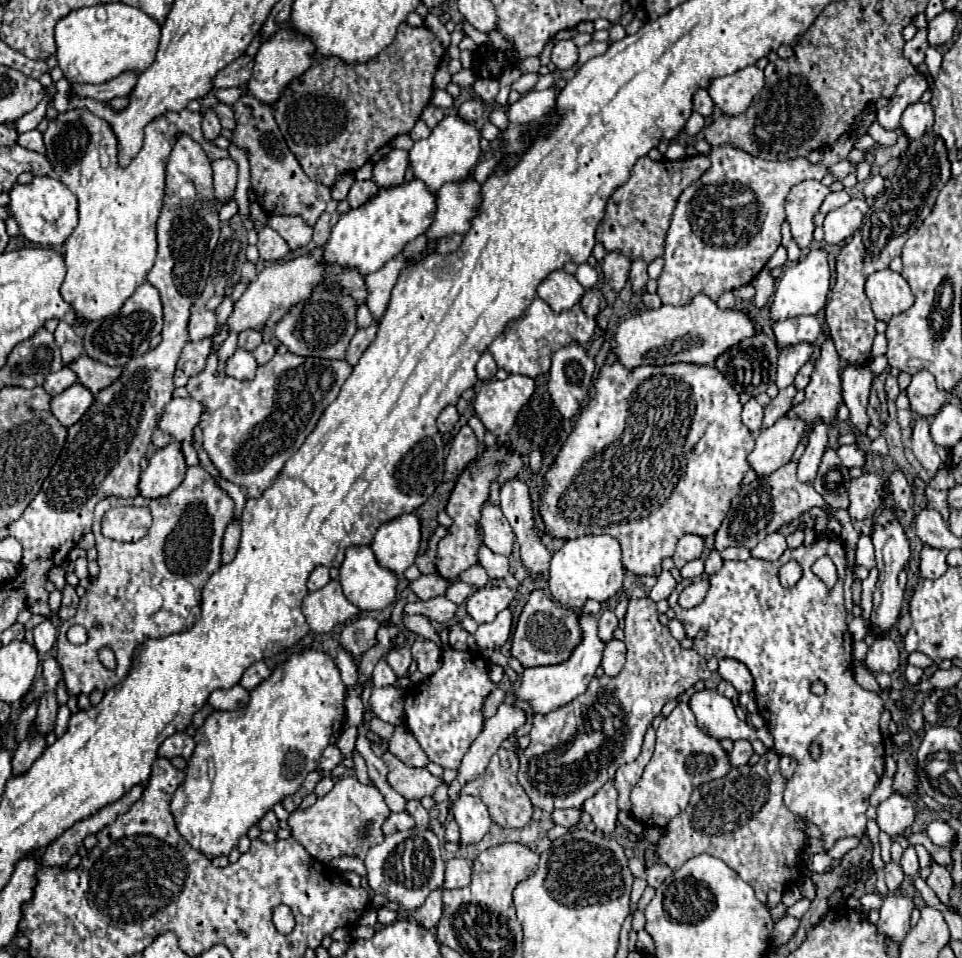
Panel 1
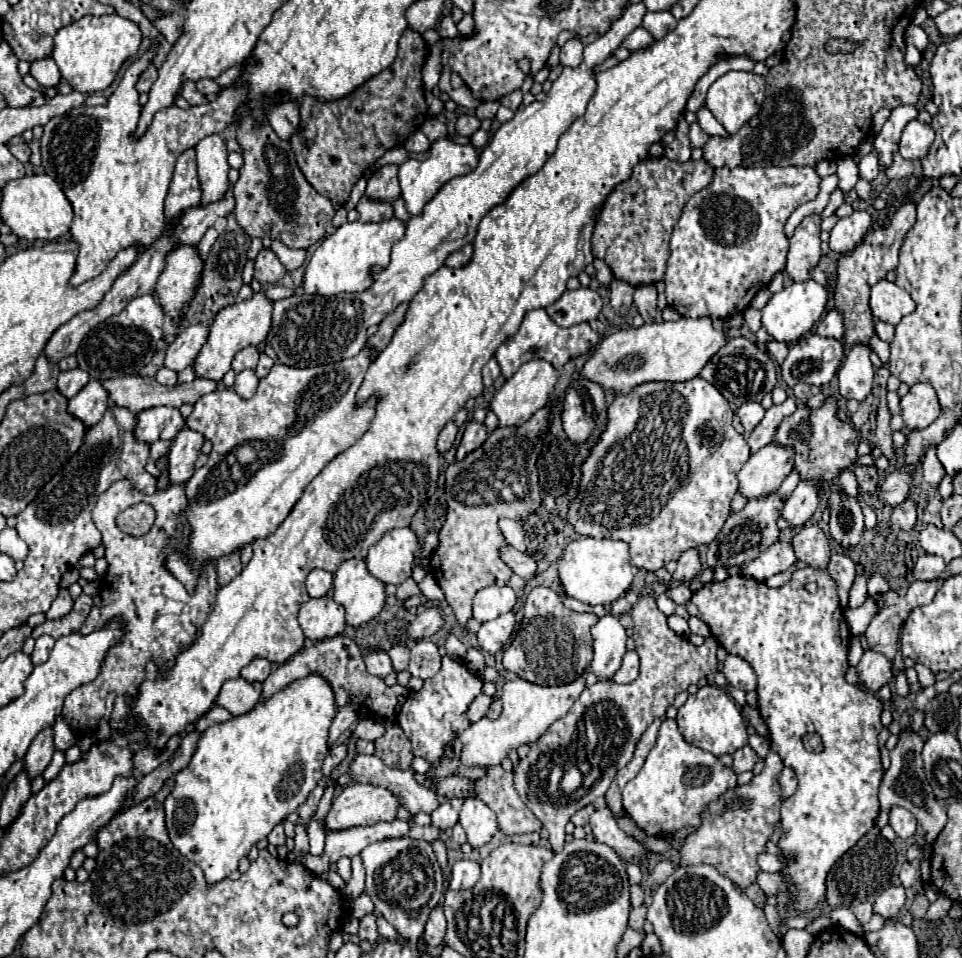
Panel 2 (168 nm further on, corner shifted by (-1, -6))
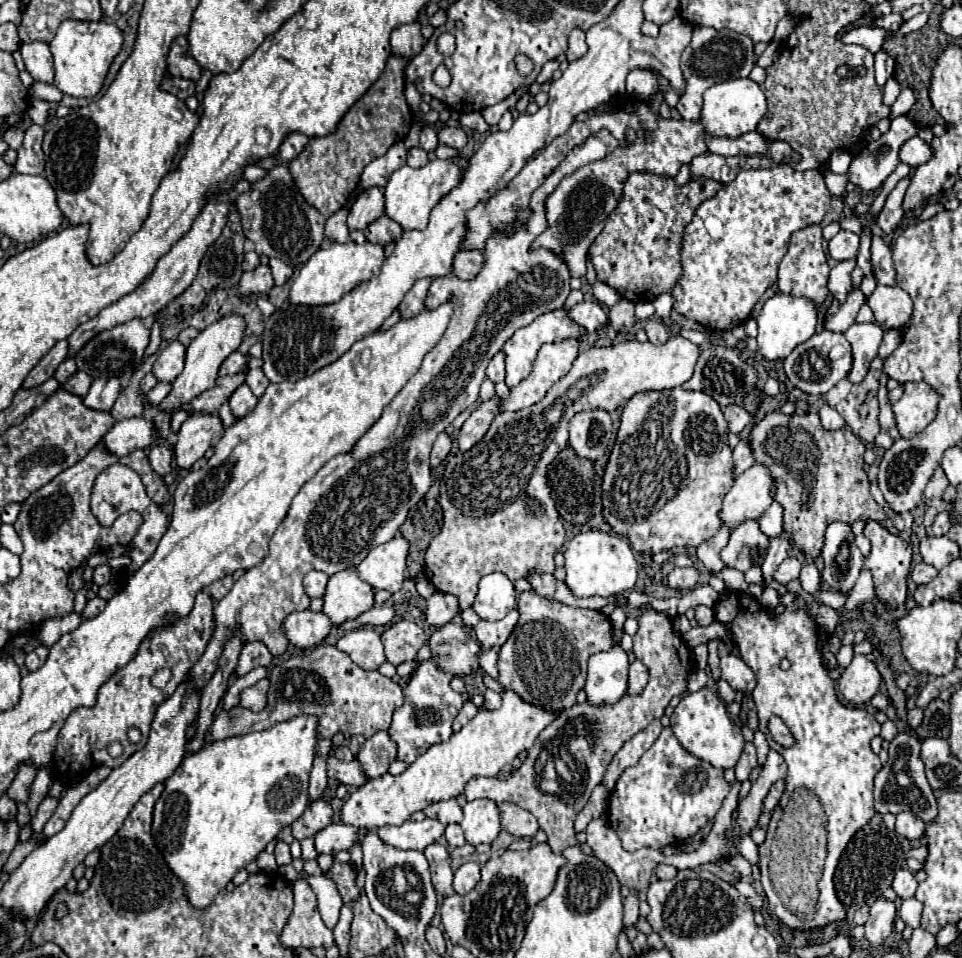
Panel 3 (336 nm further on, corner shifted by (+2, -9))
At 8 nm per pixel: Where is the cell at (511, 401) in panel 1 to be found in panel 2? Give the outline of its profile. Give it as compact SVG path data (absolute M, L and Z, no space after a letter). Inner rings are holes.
M544 360L526 362L512 378L504 382L500 390L496 390L496 394L490 400L490 410L498 416L500 426L522 426L524 422L528 422L528 418L536 414L536 410L540 410L548 402L554 384L556 384L556 370L552 368L550 362Z

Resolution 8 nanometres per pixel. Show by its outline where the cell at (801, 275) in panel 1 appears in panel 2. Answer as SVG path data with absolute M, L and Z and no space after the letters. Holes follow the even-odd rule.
M810 278L806 282L792 282L782 292L774 294L770 298L770 302L764 306L764 310L762 310L762 326L768 330L768 334L776 342L784 342L784 344L794 342L802 334L806 334L806 332L810 332L814 328L814 324L826 312L826 302L828 302L828 292L816 280Z

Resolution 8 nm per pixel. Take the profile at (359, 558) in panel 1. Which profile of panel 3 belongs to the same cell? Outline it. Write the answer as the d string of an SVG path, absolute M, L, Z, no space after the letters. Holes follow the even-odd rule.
M355 567L343 569L329 577L323 595L323 613L333 625L355 619L373 607L373 587L359 579Z

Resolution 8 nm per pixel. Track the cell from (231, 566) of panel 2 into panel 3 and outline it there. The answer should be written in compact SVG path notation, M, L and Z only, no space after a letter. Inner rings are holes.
M227 575L225 579L215 581L207 591L209 591L209 595L211 595L215 601L219 601L221 597L225 597L225 595L231 591L231 587L233 587L233 579L231 579L231 575Z

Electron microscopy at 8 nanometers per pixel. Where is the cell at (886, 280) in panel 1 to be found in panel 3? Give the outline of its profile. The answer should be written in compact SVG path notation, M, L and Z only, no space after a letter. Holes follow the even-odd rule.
M877 285L867 305L875 313L875 321L885 329L901 329L913 313L913 301L901 287Z

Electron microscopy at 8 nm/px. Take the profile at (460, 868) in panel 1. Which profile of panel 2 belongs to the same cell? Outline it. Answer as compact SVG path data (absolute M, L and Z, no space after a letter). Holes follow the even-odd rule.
M460 860L452 866L450 874L450 888L452 890L464 890L472 888L480 880L480 866L474 860Z

